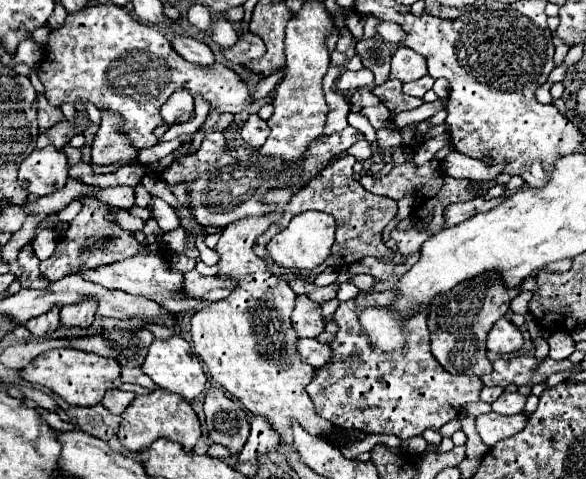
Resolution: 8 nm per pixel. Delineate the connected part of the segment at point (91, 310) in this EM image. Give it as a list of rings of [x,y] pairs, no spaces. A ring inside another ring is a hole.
[[[86,300],[86,302],[78,302],[78,304],[68,304],[60,310],[60,318],[62,318],[62,326],[66,328],[88,328],[92,326],[96,316],[96,302]]]

